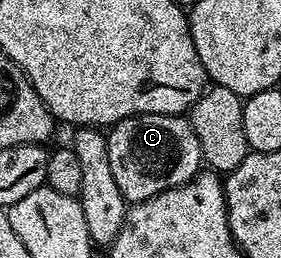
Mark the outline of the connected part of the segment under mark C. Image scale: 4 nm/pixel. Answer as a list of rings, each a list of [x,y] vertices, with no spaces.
[[[139,113],[110,126],[106,138],[113,180],[129,203],[153,199],[161,191],[189,183],[204,164],[201,143],[197,143],[190,120],[183,115]]]

